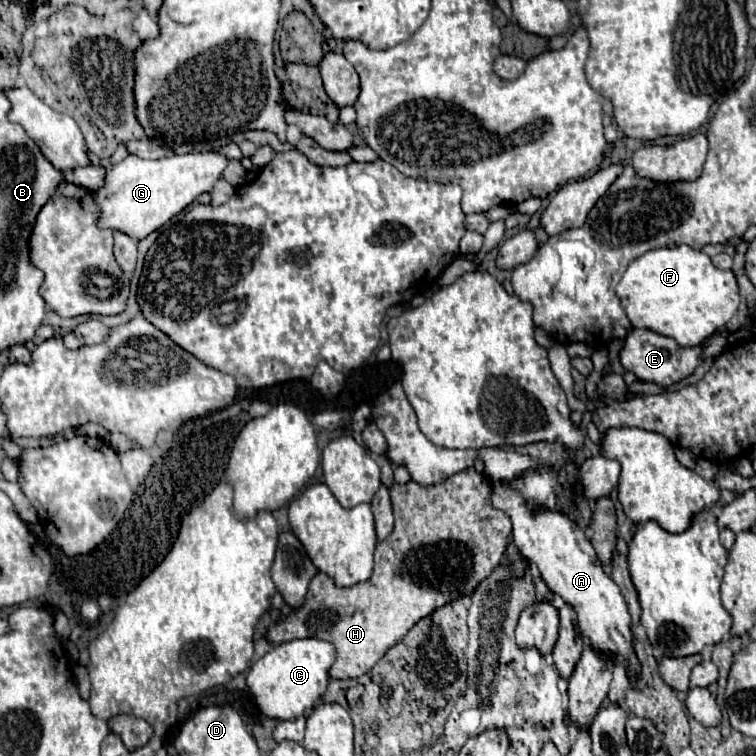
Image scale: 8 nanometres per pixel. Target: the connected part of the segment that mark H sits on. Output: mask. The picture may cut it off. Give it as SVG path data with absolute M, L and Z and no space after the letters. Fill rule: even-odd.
M466 468L444 484L432 488L424 488L412 480L408 484L394 484L390 496L396 524L392 534L376 546L372 578L350 588L338 588L332 578L318 572L310 580L304 604L298 610L292 610L282 622L268 628L266 640L270 646L280 646L296 638L326 640L336 648L336 660L328 670L330 678L360 678L374 668L374 664L408 632L408 628L412 628L416 620L432 614L436 608L448 604L448 600L456 600L456 596L472 594L476 584L500 564L502 554L512 540L512 524L508 516L490 506L490 480L474 468Z

